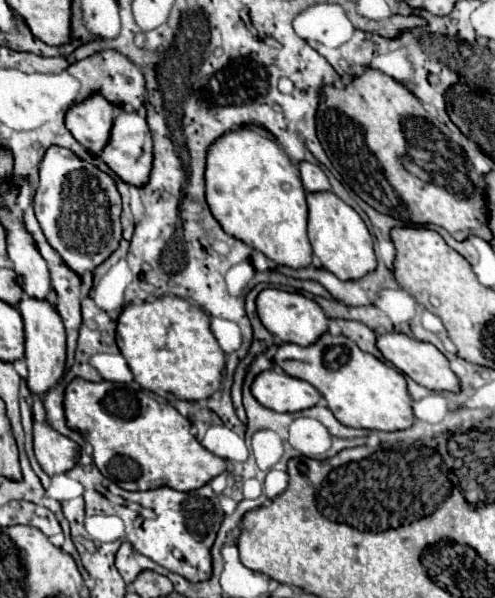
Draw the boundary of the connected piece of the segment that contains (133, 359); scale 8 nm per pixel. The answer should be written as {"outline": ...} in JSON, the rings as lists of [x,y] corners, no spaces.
{"outline":[[[166,295],[152,303],[128,303],[118,317],[116,345],[134,373],[134,381],[164,399],[202,401],[220,387],[224,351],[210,331],[208,313],[182,297]]]}

